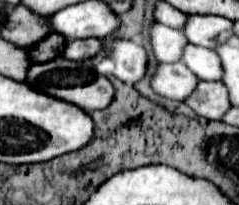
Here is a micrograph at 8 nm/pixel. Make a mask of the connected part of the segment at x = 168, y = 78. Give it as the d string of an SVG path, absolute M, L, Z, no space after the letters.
M173 63L173 65L159 65L157 73L153 75L153 89L167 97L167 99L177 99L185 101L197 87L199 77L191 73L183 63Z

